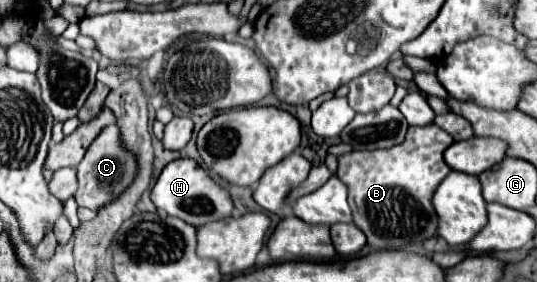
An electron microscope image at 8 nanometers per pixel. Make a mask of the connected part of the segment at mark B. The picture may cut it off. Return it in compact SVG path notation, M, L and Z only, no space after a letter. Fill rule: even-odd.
M436 124L410 126L406 140L390 150L354 150L350 154L338 156L336 176L348 186L350 206L354 210L354 224L366 234L368 246L372 250L400 250L414 242L424 242L438 234L438 214L432 204L432 196L438 184L450 174L448 164L442 154L452 144L452 136L438 128Z

